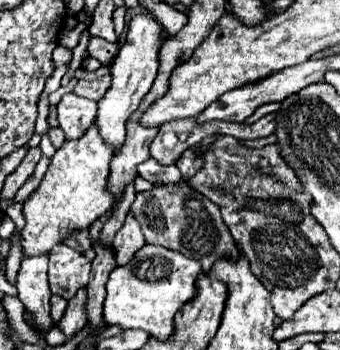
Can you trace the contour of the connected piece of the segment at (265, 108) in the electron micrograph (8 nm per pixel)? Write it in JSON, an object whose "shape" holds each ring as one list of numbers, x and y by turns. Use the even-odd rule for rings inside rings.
{"shape":[[270,103,270,105,262,105,260,109,257,109,248,119,244,120,243,123,250,125,256,122,258,119,268,115,268,113,274,113,280,109,280,103]]}

